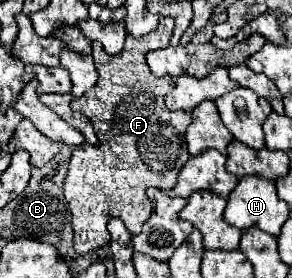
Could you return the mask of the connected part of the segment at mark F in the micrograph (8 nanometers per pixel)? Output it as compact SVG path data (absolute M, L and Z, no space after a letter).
M163 17L153 33L139 39L127 35L125 49L119 55L105 53L99 41L93 43L99 81L79 99L73 99L71 109L89 117L99 137L99 145L75 149L65 179L65 193L75 233L73 241L81 255L109 243L107 223L113 217L119 217L127 231L135 235L135 221L141 221L143 227L151 215L151 201L145 191L149 187L173 189L179 169L183 169L189 159L185 129L191 125L191 115L185 111L169 111L165 107L163 99L173 89L173 79L153 77L145 61L149 51L169 45L171 33L173 21L171 17Z

